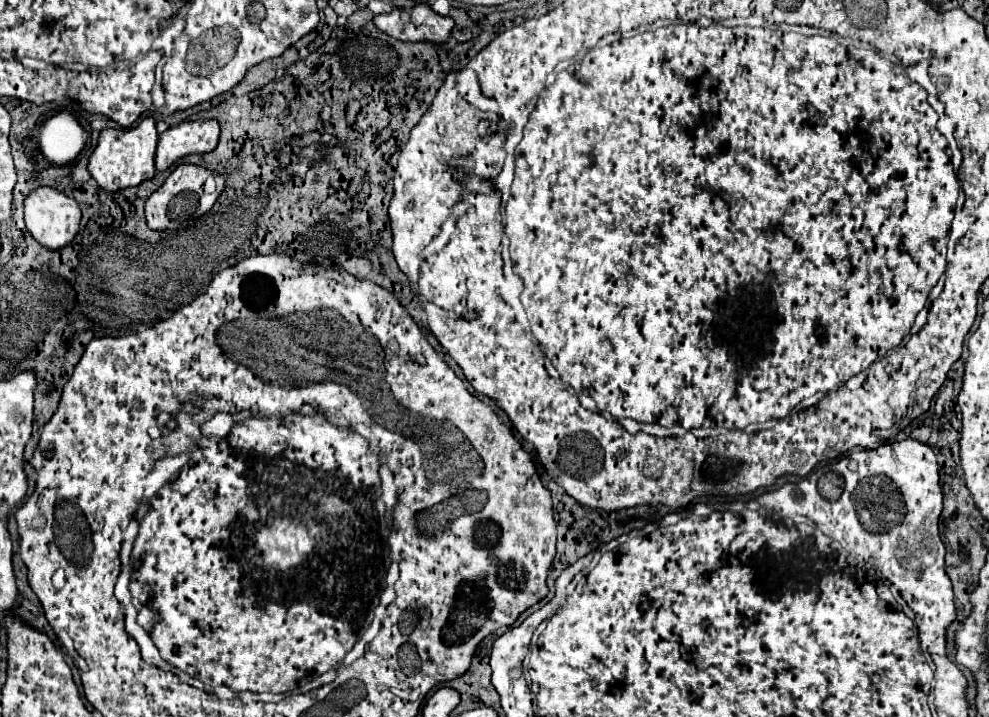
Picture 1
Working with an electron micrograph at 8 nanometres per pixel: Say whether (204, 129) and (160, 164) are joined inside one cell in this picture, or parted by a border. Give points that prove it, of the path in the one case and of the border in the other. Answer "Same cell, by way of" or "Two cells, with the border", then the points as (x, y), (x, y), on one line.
Same cell, by way of (190, 140), (162, 156)

